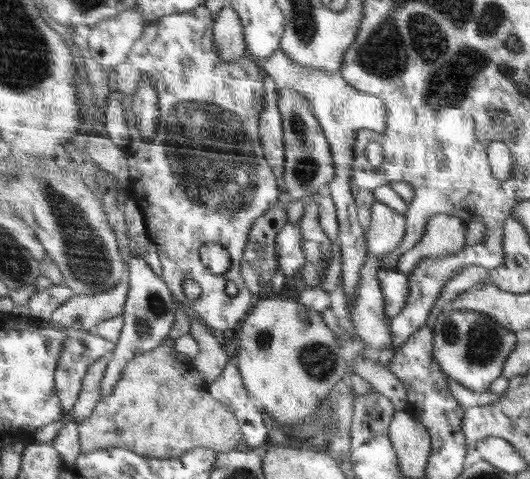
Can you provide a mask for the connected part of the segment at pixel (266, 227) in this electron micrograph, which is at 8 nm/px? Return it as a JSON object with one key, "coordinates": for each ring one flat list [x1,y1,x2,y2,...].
{"coordinates":[[280,203,270,207,261,218,256,220,249,232,246,248,243,252,241,275,246,285,246,290,256,298,268,297,280,294,286,284,286,276,279,267,276,252,276,235,289,221,286,215,285,205]]}

